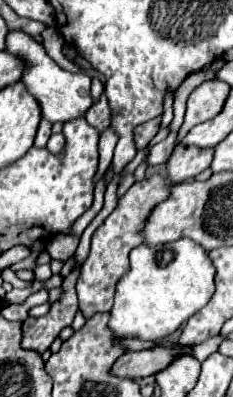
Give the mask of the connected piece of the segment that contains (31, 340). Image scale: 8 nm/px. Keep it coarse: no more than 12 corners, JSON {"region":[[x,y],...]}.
{"region":[[80,267],[44,317],[22,321],[22,347],[44,353],[78,311]]}

